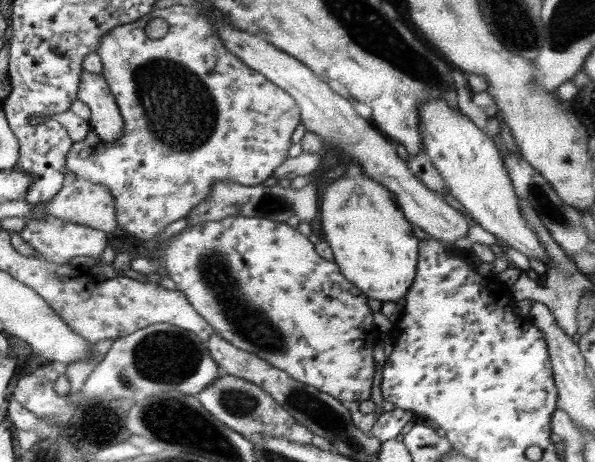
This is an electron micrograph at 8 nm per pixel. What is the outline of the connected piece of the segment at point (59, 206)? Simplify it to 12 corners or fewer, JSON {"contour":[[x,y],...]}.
{"contour":[[75,178],[46,215],[105,233],[117,229],[113,194]]}

